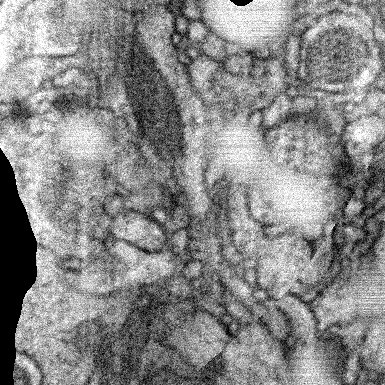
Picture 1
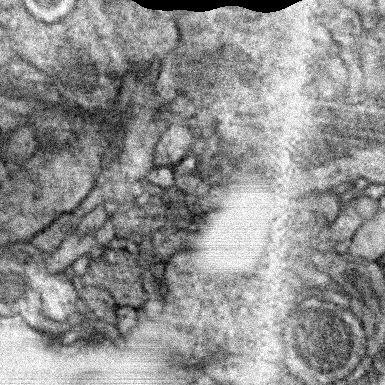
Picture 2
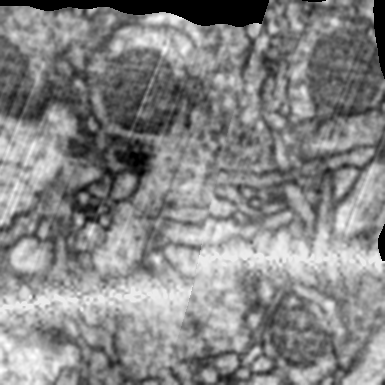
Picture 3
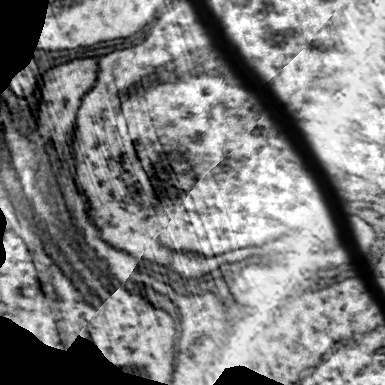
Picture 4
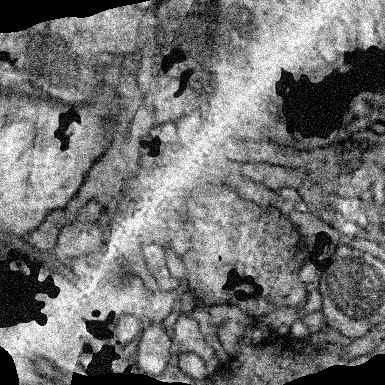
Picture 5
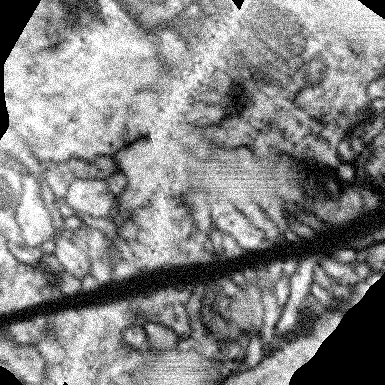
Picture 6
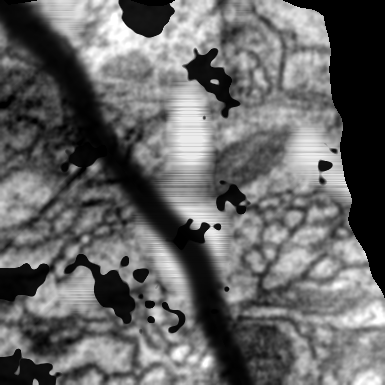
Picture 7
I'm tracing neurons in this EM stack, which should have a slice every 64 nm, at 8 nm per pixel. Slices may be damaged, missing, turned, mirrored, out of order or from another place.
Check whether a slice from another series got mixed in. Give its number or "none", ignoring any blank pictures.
4

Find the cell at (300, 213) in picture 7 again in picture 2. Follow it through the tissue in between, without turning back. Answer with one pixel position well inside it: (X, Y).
(366, 207)

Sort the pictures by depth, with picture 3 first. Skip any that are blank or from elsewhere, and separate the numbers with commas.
3, 6, 5, 2, 1, 7

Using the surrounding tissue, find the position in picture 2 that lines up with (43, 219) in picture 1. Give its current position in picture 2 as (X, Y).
(204, 46)

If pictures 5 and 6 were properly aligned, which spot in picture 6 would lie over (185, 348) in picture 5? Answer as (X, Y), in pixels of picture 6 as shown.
(56, 335)

